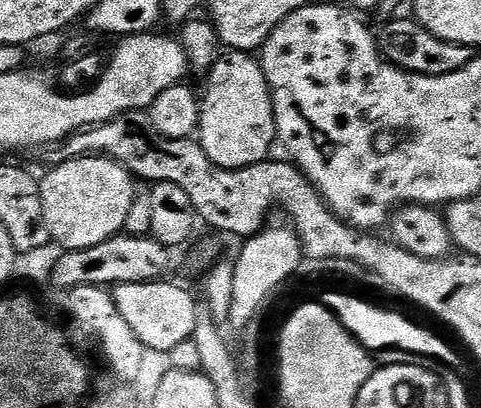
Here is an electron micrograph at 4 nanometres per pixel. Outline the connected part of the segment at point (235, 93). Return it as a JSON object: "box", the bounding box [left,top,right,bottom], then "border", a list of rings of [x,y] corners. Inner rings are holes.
{"box":[199,50,277,169],"border":[[[226,50],[218,58],[208,72],[209,84],[205,87],[205,95],[201,99],[201,125],[199,128],[199,142],[201,147],[211,157],[216,167],[223,169],[239,169],[250,167],[256,163],[264,163],[270,158],[269,150],[277,139],[277,126],[273,116],[273,93],[269,89],[269,82],[260,62],[248,51]]]}

